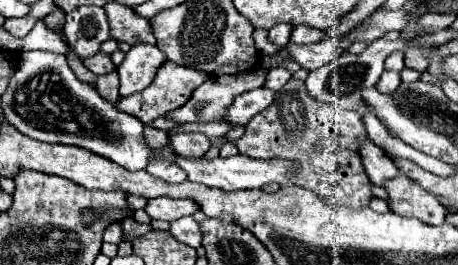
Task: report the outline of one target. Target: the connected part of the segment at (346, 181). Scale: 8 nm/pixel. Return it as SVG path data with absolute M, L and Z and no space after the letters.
M291 77L277 93L271 107L247 123L243 137L239 137L235 145L239 153L255 159L297 159L297 163L301 163L303 179L299 187L315 191L329 203L367 207L373 193L365 171L361 171L361 159L357 159L357 135L361 135L361 131L365 131L365 125L357 111L347 111L331 103L319 103L307 93L303 81Z

